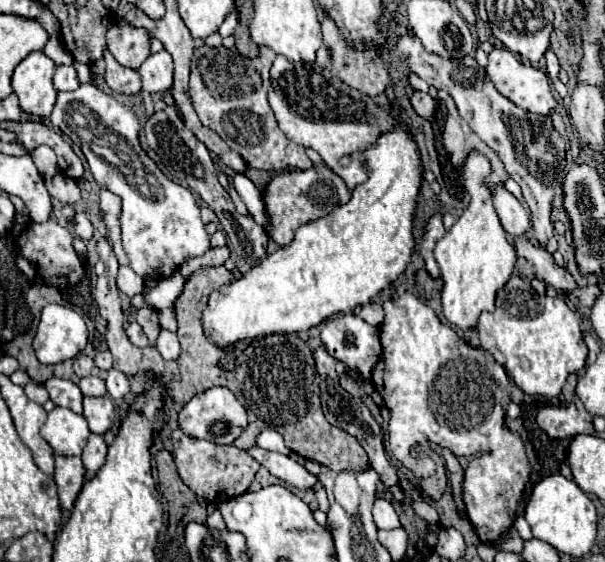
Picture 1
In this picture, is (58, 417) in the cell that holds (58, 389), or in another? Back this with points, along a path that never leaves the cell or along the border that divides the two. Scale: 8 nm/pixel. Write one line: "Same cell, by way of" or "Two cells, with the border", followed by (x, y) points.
Two cells, with the border (56, 407), (60, 406), (63, 408), (68, 408), (69, 410), (72, 410), (73, 412), (82, 415)

